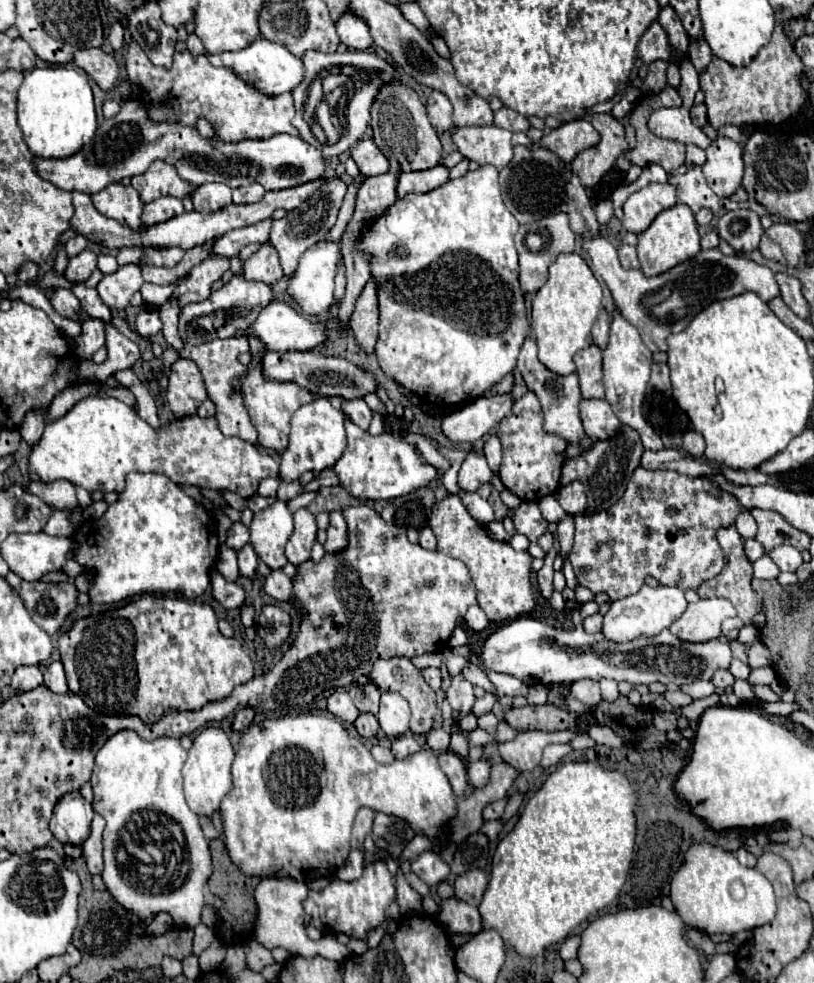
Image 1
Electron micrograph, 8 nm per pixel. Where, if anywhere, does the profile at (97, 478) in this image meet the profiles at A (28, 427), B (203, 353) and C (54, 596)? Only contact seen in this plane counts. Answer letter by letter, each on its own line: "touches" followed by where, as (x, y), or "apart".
A: touches (41, 436)
B: touches (242, 440)
C: apart

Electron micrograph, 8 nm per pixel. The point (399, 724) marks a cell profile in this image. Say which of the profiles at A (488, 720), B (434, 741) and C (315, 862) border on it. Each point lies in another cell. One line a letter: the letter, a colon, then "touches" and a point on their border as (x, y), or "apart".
A: apart
B: apart
C: apart

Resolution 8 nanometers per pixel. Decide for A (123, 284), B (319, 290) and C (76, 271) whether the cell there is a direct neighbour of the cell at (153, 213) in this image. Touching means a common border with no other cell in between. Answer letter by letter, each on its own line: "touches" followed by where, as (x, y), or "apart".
A: apart
B: apart
C: apart

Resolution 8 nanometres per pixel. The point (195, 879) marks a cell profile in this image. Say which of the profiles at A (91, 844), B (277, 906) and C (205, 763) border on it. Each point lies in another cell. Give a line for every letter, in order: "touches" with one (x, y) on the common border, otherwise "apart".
A: touches (102, 840)
B: apart
C: touches (182, 787)

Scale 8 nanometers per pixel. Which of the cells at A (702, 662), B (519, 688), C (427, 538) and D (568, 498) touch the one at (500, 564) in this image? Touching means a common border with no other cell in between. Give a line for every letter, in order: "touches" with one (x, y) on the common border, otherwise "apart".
A: touches (517, 617)
B: apart
C: touches (434, 535)
D: apart

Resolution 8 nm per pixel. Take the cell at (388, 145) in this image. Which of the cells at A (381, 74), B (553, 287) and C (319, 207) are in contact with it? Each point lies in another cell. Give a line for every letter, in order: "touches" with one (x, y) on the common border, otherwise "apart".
A: touches (374, 99)
B: apart
C: apart

